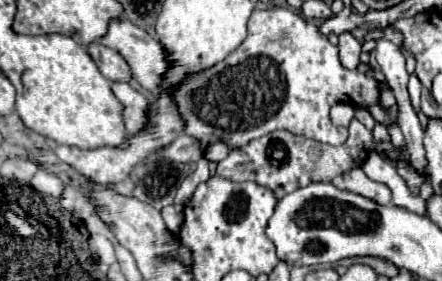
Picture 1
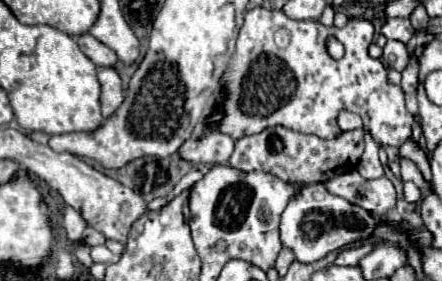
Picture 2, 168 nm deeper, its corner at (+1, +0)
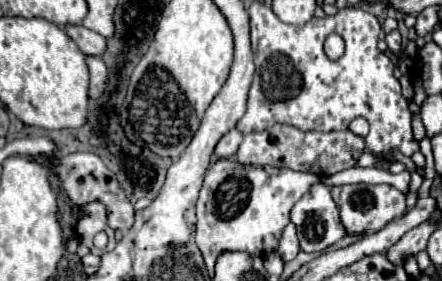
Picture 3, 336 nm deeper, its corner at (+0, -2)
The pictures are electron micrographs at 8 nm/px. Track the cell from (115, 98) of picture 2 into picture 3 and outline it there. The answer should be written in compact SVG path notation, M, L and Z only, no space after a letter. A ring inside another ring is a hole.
M86 57L90 67L90 99L100 99L108 87L108 69L100 57Z

